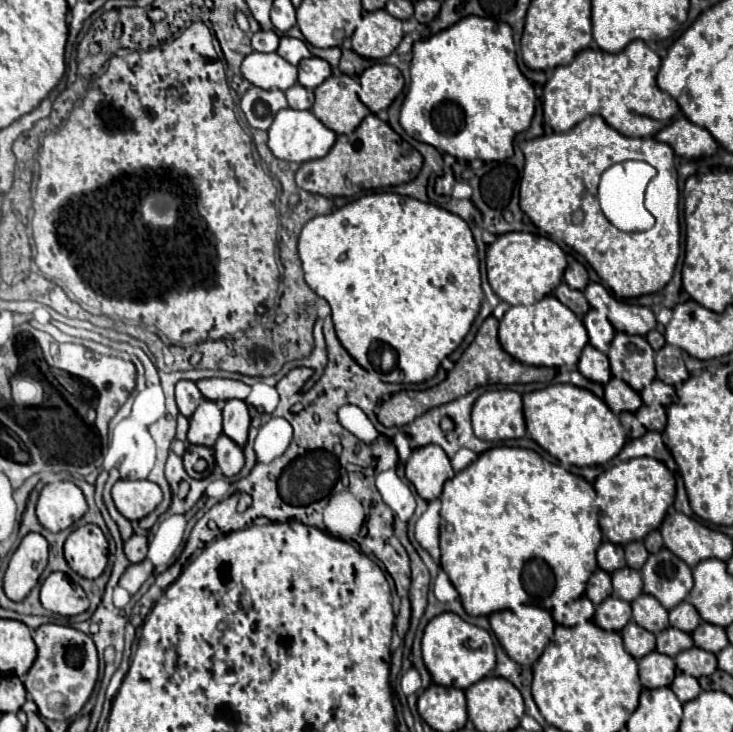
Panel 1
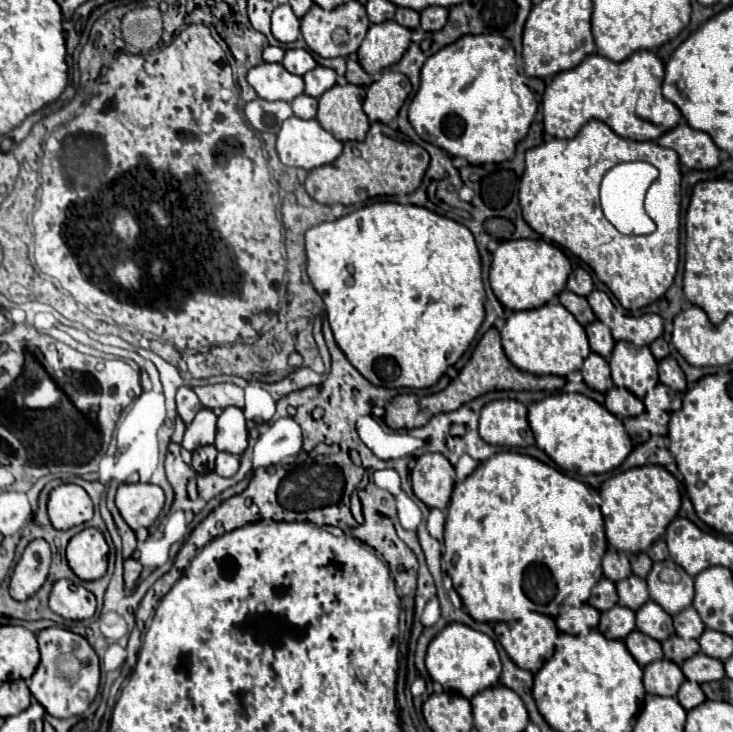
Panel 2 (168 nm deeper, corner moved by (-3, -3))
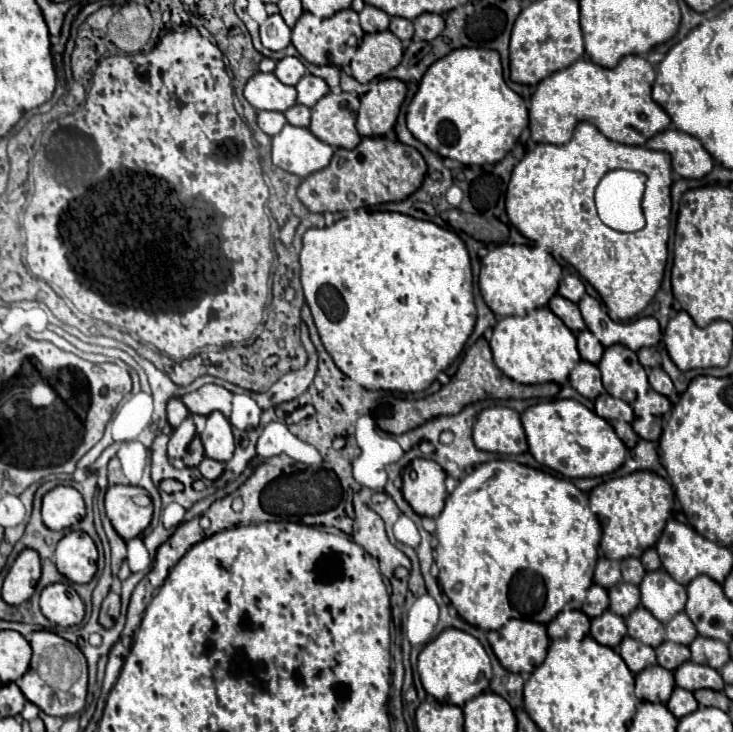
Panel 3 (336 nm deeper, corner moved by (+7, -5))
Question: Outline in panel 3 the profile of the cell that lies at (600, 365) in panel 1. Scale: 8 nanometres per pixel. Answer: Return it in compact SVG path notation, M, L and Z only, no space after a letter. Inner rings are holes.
M580 361L580 363L572 369L572 373L570 373L570 383L572 383L572 387L574 387L580 395L584 395L586 399L592 399L592 401L604 391L598 367L592 365L592 363L588 363L588 361Z

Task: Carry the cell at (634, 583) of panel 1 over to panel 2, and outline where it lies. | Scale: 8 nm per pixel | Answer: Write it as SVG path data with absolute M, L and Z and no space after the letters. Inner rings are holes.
M630 575L622 581L616 583L618 587L618 597L624 607L630 607L632 611L636 611L642 603L648 601L648 587L646 587L646 579L638 577L638 575Z

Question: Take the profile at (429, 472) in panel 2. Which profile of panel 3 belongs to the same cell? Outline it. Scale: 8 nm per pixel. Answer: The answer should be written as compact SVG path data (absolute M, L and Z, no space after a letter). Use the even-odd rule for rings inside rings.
M414 459L410 463L414 477L404 475L402 495L420 517L438 517L444 509L446 487L444 469L432 459Z

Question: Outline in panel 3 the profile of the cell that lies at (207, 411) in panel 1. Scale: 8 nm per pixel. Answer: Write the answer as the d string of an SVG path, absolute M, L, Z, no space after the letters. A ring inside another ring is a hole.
M186 419L178 429L174 429L170 433L170 441L168 441L168 459L182 457L194 435L196 435L196 429L194 429L192 419Z

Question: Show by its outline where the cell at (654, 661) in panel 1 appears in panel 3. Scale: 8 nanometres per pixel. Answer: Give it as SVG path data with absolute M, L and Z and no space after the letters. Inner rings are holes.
M652 665L636 675L634 692L640 701L666 703L674 687L676 685L674 685L672 671L660 665Z

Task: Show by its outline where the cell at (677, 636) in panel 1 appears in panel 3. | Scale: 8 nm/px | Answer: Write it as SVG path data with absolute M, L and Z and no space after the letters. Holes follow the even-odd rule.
M664 641L662 645L656 647L656 657L658 657L658 665L662 665L664 669L674 671L684 661L690 659L690 649L686 645L678 645L678 643L672 643L672 641Z

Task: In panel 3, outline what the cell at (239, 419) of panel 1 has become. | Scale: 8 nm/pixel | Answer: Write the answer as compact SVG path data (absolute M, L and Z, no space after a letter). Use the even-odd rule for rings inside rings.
M214 411L208 415L208 423L204 429L204 451L208 457L226 463L234 453L234 437L230 421Z

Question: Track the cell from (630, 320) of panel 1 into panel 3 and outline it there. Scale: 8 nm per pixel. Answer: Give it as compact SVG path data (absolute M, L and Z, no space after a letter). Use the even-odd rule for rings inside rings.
M586 295L578 303L582 317L586 321L588 331L594 333L594 337L604 345L628 345L628 349L638 351L640 347L652 347L660 341L660 325L654 317L642 317L630 323L614 323L600 301Z

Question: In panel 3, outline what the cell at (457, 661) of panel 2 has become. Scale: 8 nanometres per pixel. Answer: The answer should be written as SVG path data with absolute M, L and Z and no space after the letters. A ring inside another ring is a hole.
M446 629L422 649L418 657L418 675L428 695L438 699L440 703L462 707L466 701L488 689L492 679L492 665L476 637L460 629Z

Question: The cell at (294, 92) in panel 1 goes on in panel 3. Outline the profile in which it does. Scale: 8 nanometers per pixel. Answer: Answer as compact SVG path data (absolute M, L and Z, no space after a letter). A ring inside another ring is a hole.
M294 105L284 115L286 115L290 125L296 125L296 127L308 127L310 125L310 109L304 105Z

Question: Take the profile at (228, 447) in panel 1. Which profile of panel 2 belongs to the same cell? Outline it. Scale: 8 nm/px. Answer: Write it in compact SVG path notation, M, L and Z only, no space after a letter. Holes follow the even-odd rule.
M220 451L218 457L216 457L216 473L220 477L232 477L240 467L240 459L236 455L230 455L226 451Z

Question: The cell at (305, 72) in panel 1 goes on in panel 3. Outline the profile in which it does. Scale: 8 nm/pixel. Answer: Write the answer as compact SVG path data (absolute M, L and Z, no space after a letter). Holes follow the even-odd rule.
M306 73L306 75L298 81L296 91L298 91L298 103L300 103L300 105L314 107L330 89L328 89L328 85L326 85L324 79Z

